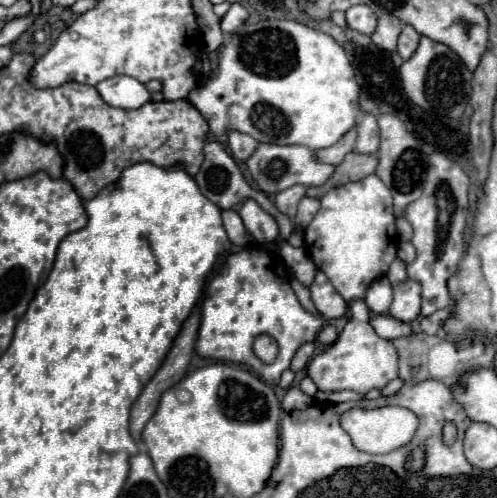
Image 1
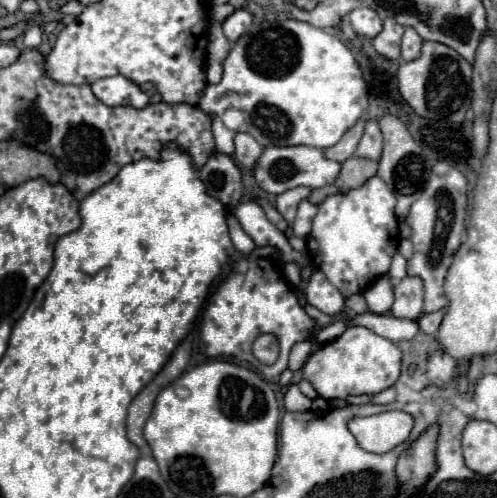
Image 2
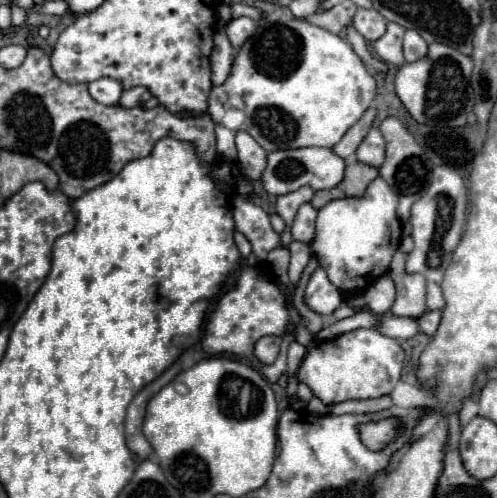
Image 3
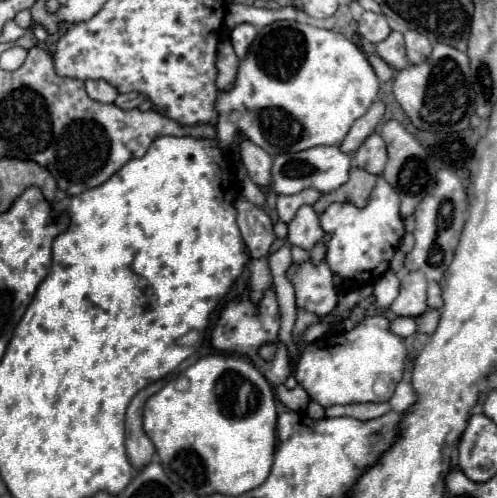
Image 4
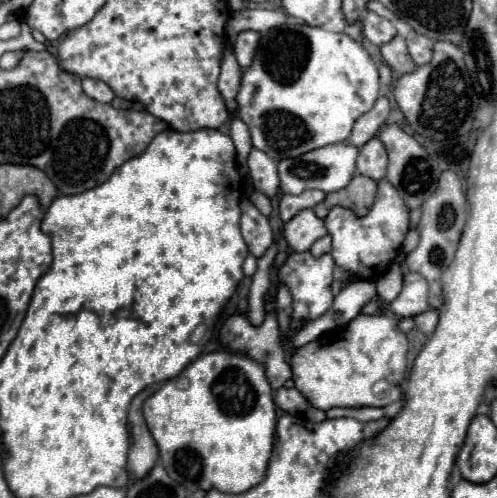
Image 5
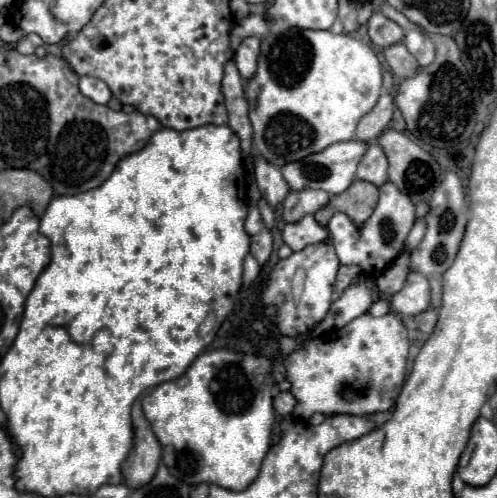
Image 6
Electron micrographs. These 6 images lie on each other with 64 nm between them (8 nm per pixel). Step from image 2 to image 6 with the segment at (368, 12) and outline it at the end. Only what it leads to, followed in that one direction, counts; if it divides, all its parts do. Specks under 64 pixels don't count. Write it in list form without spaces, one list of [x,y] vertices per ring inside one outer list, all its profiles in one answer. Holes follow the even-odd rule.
[[[376,12],[370,18],[370,22],[368,22],[368,34],[370,34],[372,42],[378,44],[378,46],[382,46],[382,48],[388,48],[388,44],[398,44],[404,38],[404,30],[396,22],[388,20],[380,12]]]

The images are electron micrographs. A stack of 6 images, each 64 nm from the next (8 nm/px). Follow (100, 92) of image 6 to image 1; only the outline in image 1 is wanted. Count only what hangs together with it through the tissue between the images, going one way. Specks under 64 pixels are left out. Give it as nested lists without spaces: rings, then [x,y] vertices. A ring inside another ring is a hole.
[[[112,76],[96,84],[102,100],[116,108],[140,108],[150,100],[148,90],[136,78],[130,76]]]

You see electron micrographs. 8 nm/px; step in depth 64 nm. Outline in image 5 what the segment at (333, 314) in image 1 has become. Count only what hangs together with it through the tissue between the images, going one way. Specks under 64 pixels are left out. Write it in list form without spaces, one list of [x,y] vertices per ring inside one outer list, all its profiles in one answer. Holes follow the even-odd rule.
[[[292,252],[278,268],[278,282],[282,282],[290,294],[292,294],[292,318],[290,318],[290,330],[300,330],[304,324],[320,318],[330,306],[332,306],[332,272],[336,262],[330,254],[312,256],[312,252]]]

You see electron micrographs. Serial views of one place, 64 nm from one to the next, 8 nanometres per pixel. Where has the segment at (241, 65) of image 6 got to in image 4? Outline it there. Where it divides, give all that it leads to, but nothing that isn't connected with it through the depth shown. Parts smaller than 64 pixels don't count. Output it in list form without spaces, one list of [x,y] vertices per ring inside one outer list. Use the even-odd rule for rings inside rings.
[[[240,24],[232,30],[230,42],[232,42],[232,48],[240,60],[248,54],[248,48],[254,38],[256,38],[256,28],[252,24]]]

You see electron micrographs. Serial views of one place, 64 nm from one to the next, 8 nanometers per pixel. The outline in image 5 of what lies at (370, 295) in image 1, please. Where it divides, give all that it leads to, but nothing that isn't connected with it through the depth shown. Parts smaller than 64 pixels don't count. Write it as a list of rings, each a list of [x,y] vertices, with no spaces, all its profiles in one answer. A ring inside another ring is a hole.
[[[392,262],[390,268],[384,272],[384,276],[376,282],[376,286],[378,286],[378,296],[384,302],[392,302],[400,294],[400,288],[402,288],[402,268],[400,268],[400,264]]]

